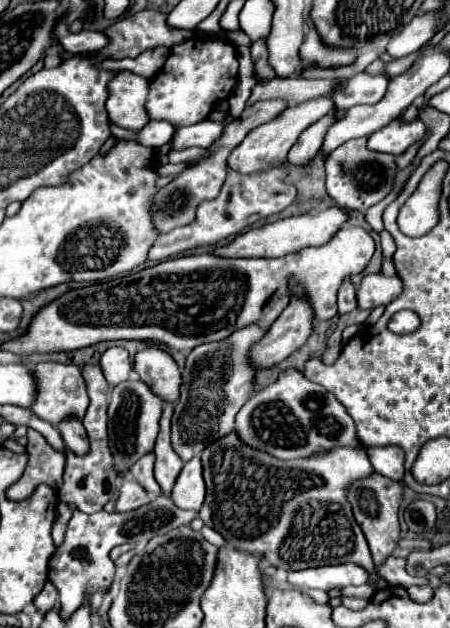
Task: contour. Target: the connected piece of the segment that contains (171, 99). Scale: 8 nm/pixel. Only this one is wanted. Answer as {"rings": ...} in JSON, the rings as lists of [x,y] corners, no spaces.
{"rings":[[[193,37],[171,47],[163,69],[151,79],[147,113],[151,119],[165,119],[173,127],[185,127],[207,119],[219,101],[229,99],[237,83],[237,49],[219,37]]]}

